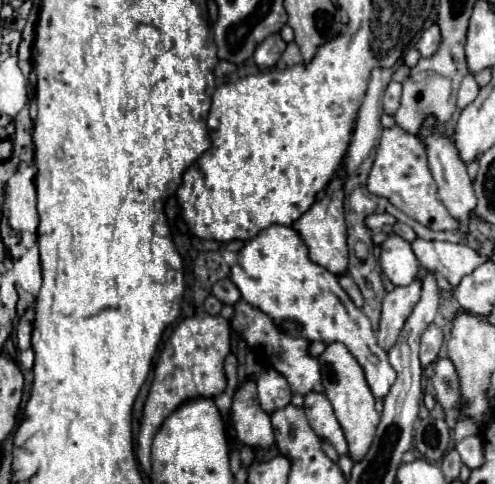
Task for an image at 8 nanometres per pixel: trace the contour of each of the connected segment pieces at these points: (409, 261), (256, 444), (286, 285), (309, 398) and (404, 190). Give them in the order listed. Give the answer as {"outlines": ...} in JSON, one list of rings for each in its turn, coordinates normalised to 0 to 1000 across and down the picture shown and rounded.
{"outlines":[[[[792,483],[772,500],[768,550],[796,591],[824,591],[844,562],[844,537],[820,496]]],[[[497,785],[497,793],[477,806],[469,826],[469,864],[477,901],[493,921],[505,921],[513,930],[549,926],[554,888],[545,876],[545,860],[521,835],[517,789]]],[[[545,467],[545,471],[529,475],[509,500],[501,500],[481,521],[481,545],[469,550],[465,579],[481,591],[489,616],[501,628],[525,636],[533,649],[554,657],[558,669],[566,669],[574,661],[598,661],[610,674],[610,682],[606,682],[610,694],[618,694],[626,707],[642,707],[642,702],[651,702],[655,711],[691,707],[707,723],[707,731],[723,744],[723,752],[731,756],[752,814],[760,822],[776,822],[784,814],[792,789],[800,785],[800,769],[792,764],[792,756],[784,748],[784,731],[764,715],[760,694],[756,694],[752,674],[747,674],[747,661],[739,657],[739,649],[727,636],[719,636],[711,628],[703,607],[683,587],[683,574],[671,562],[634,545],[622,533],[622,517],[618,517],[614,500],[606,496],[606,488],[594,471],[586,471],[586,467]]],[[[642,810],[618,814],[614,851],[618,851],[618,864],[622,864],[630,888],[646,905],[667,909],[683,938],[699,938],[703,934],[703,917],[699,917],[695,893],[691,893],[679,860],[675,860],[671,835],[663,831],[663,822],[655,814],[642,814]]],[[[804,260],[772,273],[772,285],[760,310],[760,331],[743,364],[743,393],[760,405],[784,409],[816,442],[824,442],[828,450],[844,455],[848,463],[873,475],[925,475],[929,471],[925,455],[917,455],[897,430],[897,421],[885,413],[881,380],[861,339],[857,302],[840,289],[840,281],[816,273]]]]}

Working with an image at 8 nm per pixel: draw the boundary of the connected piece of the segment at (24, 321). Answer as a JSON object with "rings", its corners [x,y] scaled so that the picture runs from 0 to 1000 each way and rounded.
{"rings":[[[53,640],[53,649],[40,657],[32,694],[36,694],[36,719],[57,723],[61,719],[61,698],[65,698],[65,665],[69,665],[69,640]]]}

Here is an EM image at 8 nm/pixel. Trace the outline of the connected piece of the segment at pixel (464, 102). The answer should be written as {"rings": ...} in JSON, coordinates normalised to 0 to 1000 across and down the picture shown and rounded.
{"rings":[[[945,153],[937,165],[933,165],[933,178],[929,178],[929,190],[925,190],[925,223],[937,223],[945,219],[949,211],[958,211],[962,194],[966,194],[966,174],[958,165],[954,153]]]}

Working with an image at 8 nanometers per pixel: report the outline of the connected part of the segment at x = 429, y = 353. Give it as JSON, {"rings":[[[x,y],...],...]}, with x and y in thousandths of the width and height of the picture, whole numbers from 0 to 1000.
{"rings":[[[873,669],[853,690],[853,707],[848,707],[848,748],[857,760],[877,752],[877,744],[885,740],[889,715],[893,715],[893,682]]]}

